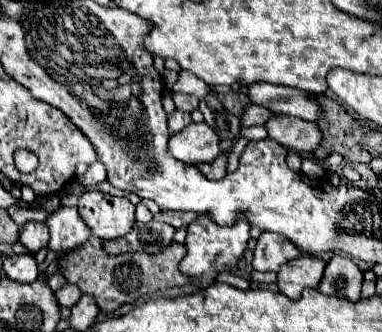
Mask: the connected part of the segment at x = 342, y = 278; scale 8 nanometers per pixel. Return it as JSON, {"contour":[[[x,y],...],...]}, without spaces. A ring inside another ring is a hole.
{"contour":[[[334,255],[326,265],[326,271],[318,285],[318,291],[324,295],[358,301],[360,287],[362,287],[362,271],[358,269],[358,265],[352,259]]]}

